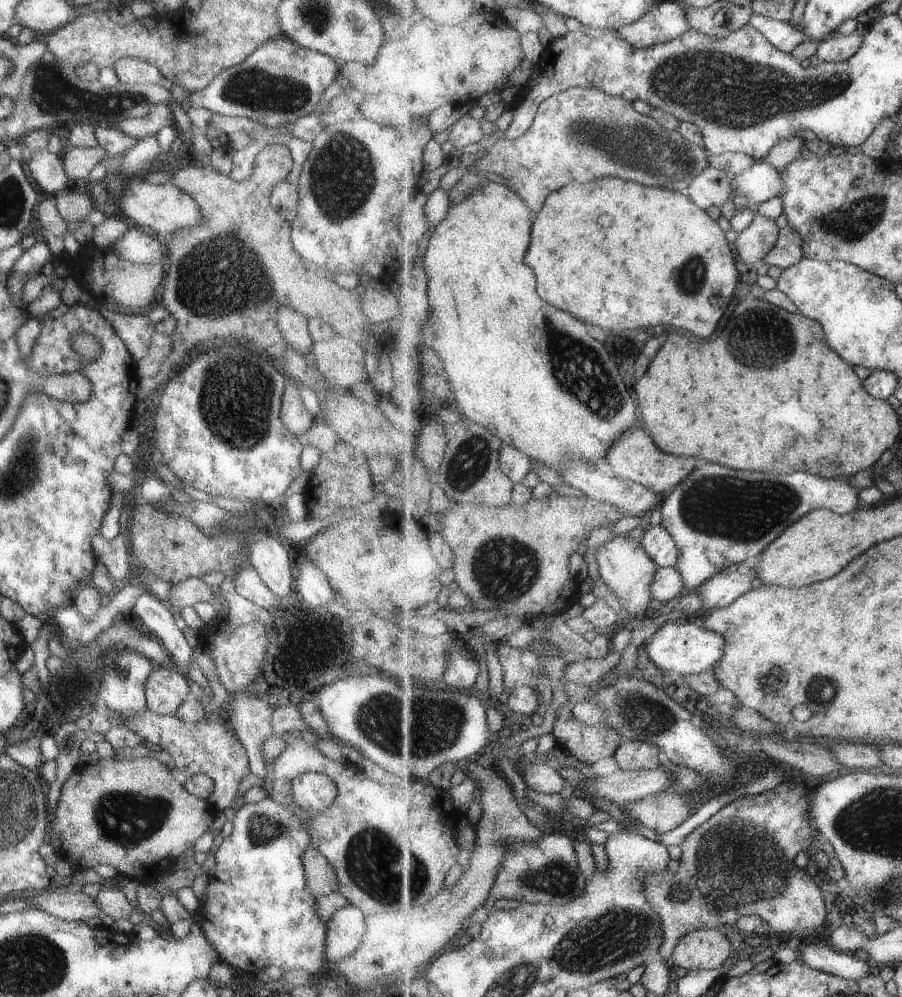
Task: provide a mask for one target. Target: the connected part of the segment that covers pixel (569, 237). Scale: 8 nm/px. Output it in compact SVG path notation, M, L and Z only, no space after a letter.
M599 178L589 184L571 182L563 190L557 190L555 194L551 194L551 198L547 198L547 206L537 216L531 250L527 252L527 266L535 270L539 278L539 294L543 294L547 302L551 302L553 306L559 306L561 310L575 314L579 320L597 324L609 332L635 330L635 328L647 328L647 326L675 326L694 335L699 334L701 338L709 338L719 328L719 322L725 316L727 306L731 304L731 298L737 290L737 284L740 283L735 254L725 238L723 228L702 207L693 202L693 199L681 192L673 192L665 188L649 188L649 186L627 182L621 178Z

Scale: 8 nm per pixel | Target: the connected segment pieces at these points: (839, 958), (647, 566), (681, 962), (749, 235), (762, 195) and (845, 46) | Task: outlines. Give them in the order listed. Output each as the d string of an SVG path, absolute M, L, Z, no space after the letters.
M824 941L811 942L801 949L802 962L816 970L825 971L845 979L861 980L871 974L872 964L867 964L849 954L836 951Z
M627 533L617 534L609 542L600 545L595 550L595 560L598 565L599 576L609 590L620 599L622 606L630 616L627 625L637 618L646 617L651 604L651 584L655 581L657 564L647 554L643 544L635 538L627 536Z
M725 929L693 930L676 945L671 963L688 972L722 969L732 949Z
M756 213L751 226L738 234L734 244L739 257L757 267L776 248L779 236L779 224L773 218Z
M757 161L754 166L732 175L735 178L735 196L745 196L752 204L760 205L783 195L781 174L771 164Z
M836 33L821 43L814 58L817 58L817 62L845 62L855 56L861 46L863 46L861 34L842 36Z

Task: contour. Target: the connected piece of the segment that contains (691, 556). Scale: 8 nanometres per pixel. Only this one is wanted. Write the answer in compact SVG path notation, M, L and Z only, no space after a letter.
M705 464L695 470L686 481L662 497L662 526L674 536L679 548L676 570L683 576L685 591L697 591L711 576L729 566L758 560L781 534L803 516L818 509L828 509L836 514L853 514L859 510L859 490L841 480L825 480L805 472L797 474L761 474L761 472L737 472L719 464Z

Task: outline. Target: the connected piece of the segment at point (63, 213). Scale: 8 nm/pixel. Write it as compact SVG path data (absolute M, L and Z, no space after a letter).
M71 186L64 192L56 193L52 199L57 214L65 223L79 222L94 209L93 205L95 205L86 195L83 195L78 186Z

